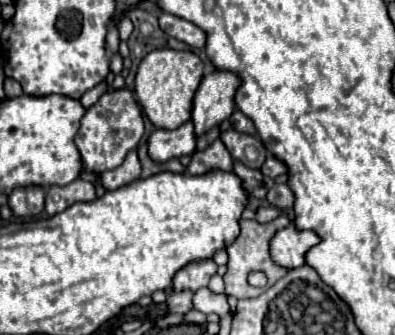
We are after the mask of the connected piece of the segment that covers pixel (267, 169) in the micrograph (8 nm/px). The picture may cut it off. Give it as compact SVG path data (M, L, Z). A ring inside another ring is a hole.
M268 153L268 157L266 157L266 161L264 161L264 165L262 165L262 169L260 169L264 175L268 175L268 177L278 177L278 175L284 175L284 173L288 173L288 167L280 161L280 159L276 159L272 153Z

